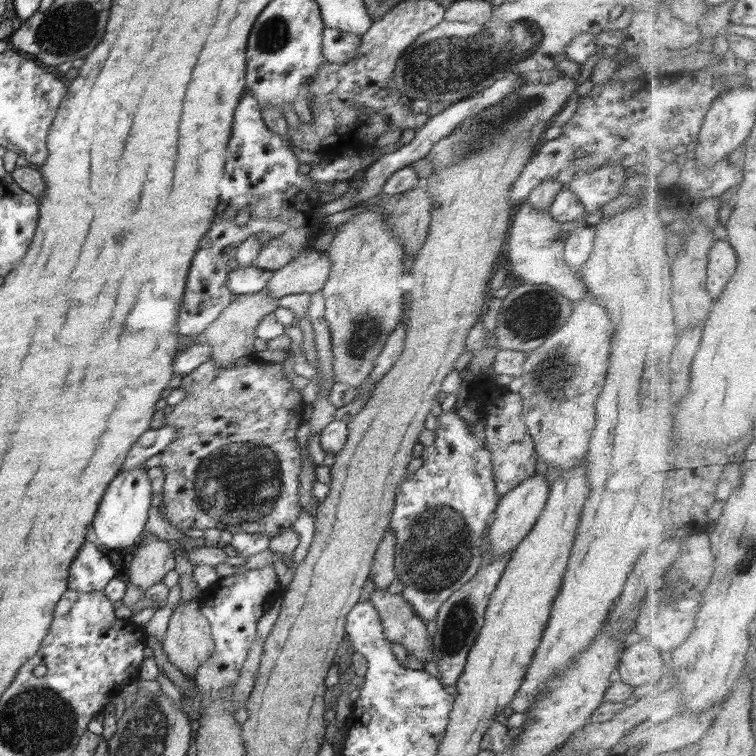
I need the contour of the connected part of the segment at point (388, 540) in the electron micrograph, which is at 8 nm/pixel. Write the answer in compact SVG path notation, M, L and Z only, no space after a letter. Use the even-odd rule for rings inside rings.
M389 529L374 553L369 578L378 589L387 589L387 586L399 580L394 566L396 543L396 536Z

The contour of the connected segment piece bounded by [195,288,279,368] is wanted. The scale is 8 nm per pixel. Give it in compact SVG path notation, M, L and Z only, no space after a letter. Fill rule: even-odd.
M264 288L258 292L239 294L236 300L232 301L221 313L220 316L201 332L195 343L209 344L212 347L210 360L214 361L219 367L228 368L238 359L251 356L256 352L254 340L256 340L255 330L258 323L267 314L273 313L279 306L279 299L273 297L268 289Z

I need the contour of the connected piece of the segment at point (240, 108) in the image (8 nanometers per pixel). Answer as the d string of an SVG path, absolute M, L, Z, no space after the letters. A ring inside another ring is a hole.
M246 88L240 102L236 105L234 122L225 154L225 171L223 179L217 184L220 191L220 202L226 202L236 212L248 210L251 218L281 218L291 224L291 227L280 235L272 237L260 254L254 260L253 266L264 270L276 271L288 265L304 246L309 246L309 240L315 238L323 224L320 208L320 191L317 182L336 182L337 180L352 180L359 177L368 168L374 158L370 155L376 147L369 151L356 149L343 152L333 160L314 164L308 174L299 171L301 165L281 134L267 129L263 122L258 99ZM368 155L368 157L365 157Z

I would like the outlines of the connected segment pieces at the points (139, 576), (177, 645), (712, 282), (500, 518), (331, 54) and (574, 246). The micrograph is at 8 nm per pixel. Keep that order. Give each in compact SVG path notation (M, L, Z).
M144 530L144 532L147 532L149 534L146 537L146 539L142 543L140 543L139 547L135 547L136 549L135 549L134 555L132 559L130 559L129 565L128 565L129 582L132 582L134 586L138 586L138 589L140 589L140 591L142 592L145 592L149 588L152 588L152 586L154 586L156 582L160 582L164 578L164 576L166 576L166 574L170 572L170 570L174 569L174 563L175 563L174 551L172 549L174 546L166 541L162 541L161 539L158 539L156 535L146 530Z
M199 590L192 602L184 603L182 600L176 605L172 616L169 618L166 634L164 635L162 650L166 652L169 661L192 679L198 667L209 657L215 649L211 626L208 619L202 614L202 590Z
M717 240L711 252L708 281L714 300L721 300L738 272L739 252L731 241Z
M536 473L532 478L524 480L511 492L500 498L495 508L495 518L485 533L484 543L493 552L493 555L510 553L522 543L522 540L531 533L538 517L542 514L549 496L549 483L545 476Z
M323 28L322 57L331 63L345 63L360 54L362 37L333 28Z
M586 224L570 230L569 233L570 235L564 241L564 260L572 267L573 271L576 271L577 275L580 275L582 264L589 259L592 249L595 247L596 231L594 226Z

